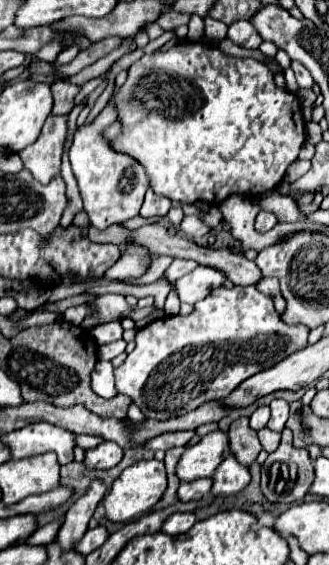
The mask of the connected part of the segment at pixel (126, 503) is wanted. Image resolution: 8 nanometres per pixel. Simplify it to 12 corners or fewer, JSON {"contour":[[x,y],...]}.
{"contour":[[137,461],[103,499],[109,521],[149,513],[167,491],[165,463]]}

